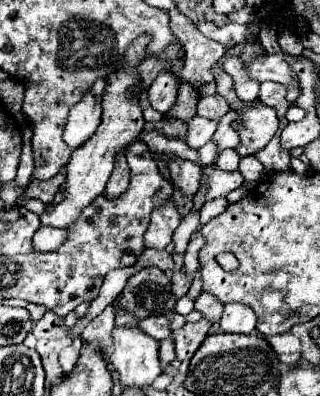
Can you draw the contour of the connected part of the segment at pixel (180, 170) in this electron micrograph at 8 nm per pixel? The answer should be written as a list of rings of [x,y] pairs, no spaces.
[[[172,161],[168,167],[170,167],[172,183],[186,197],[192,197],[200,187],[200,167],[192,161]]]

